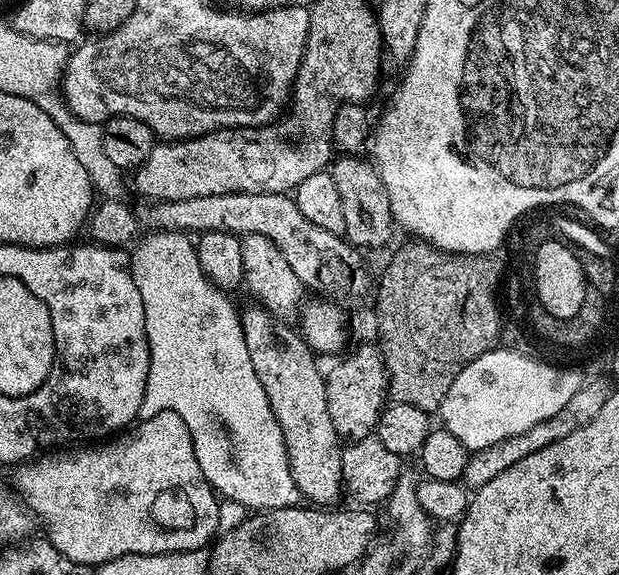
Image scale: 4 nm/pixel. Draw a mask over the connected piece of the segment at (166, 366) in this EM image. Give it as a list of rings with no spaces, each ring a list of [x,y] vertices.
[[[153,231],[137,238],[133,246],[130,258],[130,273],[134,277],[136,287],[140,291],[140,299],[144,303],[144,327],[146,328],[146,342],[150,348],[150,366],[148,367],[148,381],[144,397],[140,403],[138,417],[145,419],[152,415],[160,415],[160,411],[172,411],[172,405],[180,409],[180,417],[194,415],[196,419],[196,437],[198,442],[204,447],[212,447],[212,453],[204,453],[204,457],[196,459],[200,463],[200,471],[204,479],[210,484],[211,489],[219,498],[227,497],[230,501],[235,501],[238,505],[243,505],[246,511],[261,511],[264,509],[276,509],[279,505],[287,504],[291,500],[290,496],[295,496],[296,490],[290,479],[290,460],[288,457],[282,457],[285,447],[280,447],[280,439],[284,435],[280,431],[280,423],[276,423],[276,415],[272,415],[272,407],[268,403],[268,395],[264,395],[264,387],[260,387],[260,379],[256,379],[256,371],[252,367],[252,359],[248,355],[248,343],[244,343],[244,331],[242,330],[242,320],[239,310],[234,310],[234,305],[229,301],[227,294],[214,286],[204,275],[200,267],[200,259],[195,242],[184,233],[167,233],[165,231]]]

